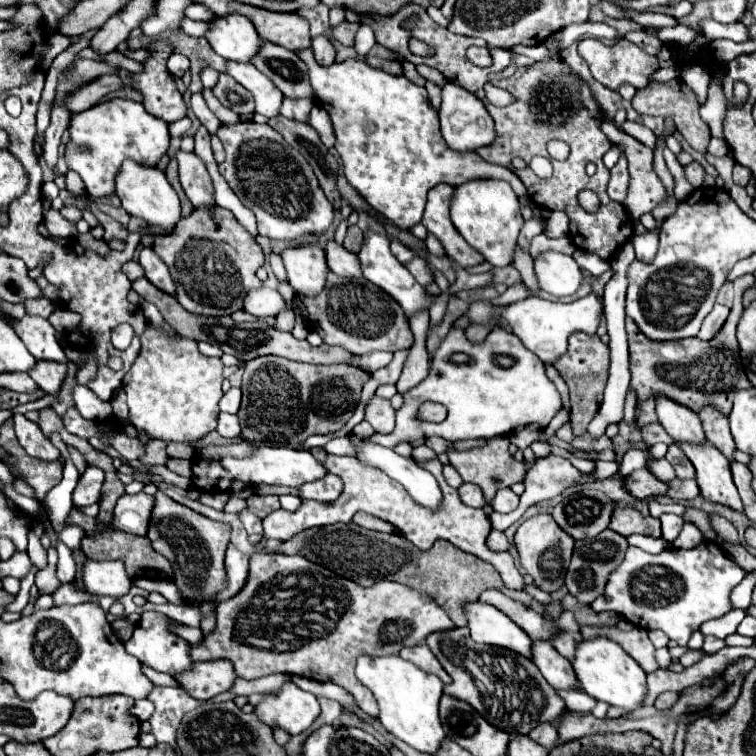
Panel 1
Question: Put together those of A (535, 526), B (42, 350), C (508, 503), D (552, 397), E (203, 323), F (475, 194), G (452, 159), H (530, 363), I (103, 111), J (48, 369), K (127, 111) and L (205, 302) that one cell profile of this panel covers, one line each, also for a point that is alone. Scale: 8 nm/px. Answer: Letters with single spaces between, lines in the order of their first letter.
A
B
C
D H
E
F
G
I K
J
L

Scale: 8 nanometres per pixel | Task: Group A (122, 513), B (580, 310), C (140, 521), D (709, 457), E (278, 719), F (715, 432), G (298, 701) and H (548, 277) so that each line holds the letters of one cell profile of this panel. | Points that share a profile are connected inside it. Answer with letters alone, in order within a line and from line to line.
A C
B
D
E G
F
H

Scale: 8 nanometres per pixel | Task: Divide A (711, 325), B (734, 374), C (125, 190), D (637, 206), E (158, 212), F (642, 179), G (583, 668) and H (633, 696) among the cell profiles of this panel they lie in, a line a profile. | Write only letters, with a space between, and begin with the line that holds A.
A
B
C E
D F
G H

